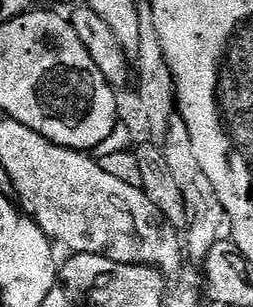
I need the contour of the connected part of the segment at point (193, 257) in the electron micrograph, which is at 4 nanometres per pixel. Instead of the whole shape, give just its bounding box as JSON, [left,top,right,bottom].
[161,115,231,265]

